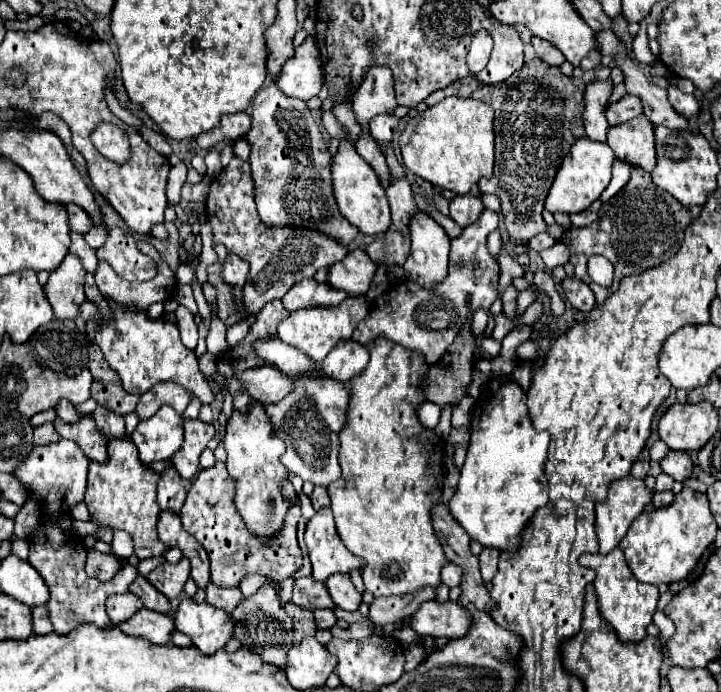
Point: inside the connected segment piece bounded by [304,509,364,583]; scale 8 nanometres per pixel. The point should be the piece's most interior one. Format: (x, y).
(328, 556)

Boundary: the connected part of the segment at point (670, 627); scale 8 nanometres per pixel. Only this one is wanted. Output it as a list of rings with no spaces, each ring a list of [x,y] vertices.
[[[656,609],[656,613],[654,613],[654,623],[660,627],[660,639],[670,639],[672,635],[674,635],[674,623],[672,623],[672,619],[670,617],[666,617],[662,611],[658,611]]]

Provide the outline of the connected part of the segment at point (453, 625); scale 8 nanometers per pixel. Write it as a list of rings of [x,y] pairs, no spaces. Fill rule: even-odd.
[[[426,601],[410,617],[410,627],[418,635],[454,639],[456,635],[466,635],[470,627],[470,615],[460,603],[454,601]]]

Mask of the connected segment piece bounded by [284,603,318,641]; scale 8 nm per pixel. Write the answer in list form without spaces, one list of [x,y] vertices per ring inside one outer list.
[[[286,603],[284,605],[286,613],[292,617],[294,621],[294,637],[296,641],[302,641],[304,637],[312,637],[316,633],[316,623],[314,623],[314,613],[306,611],[294,603]]]

